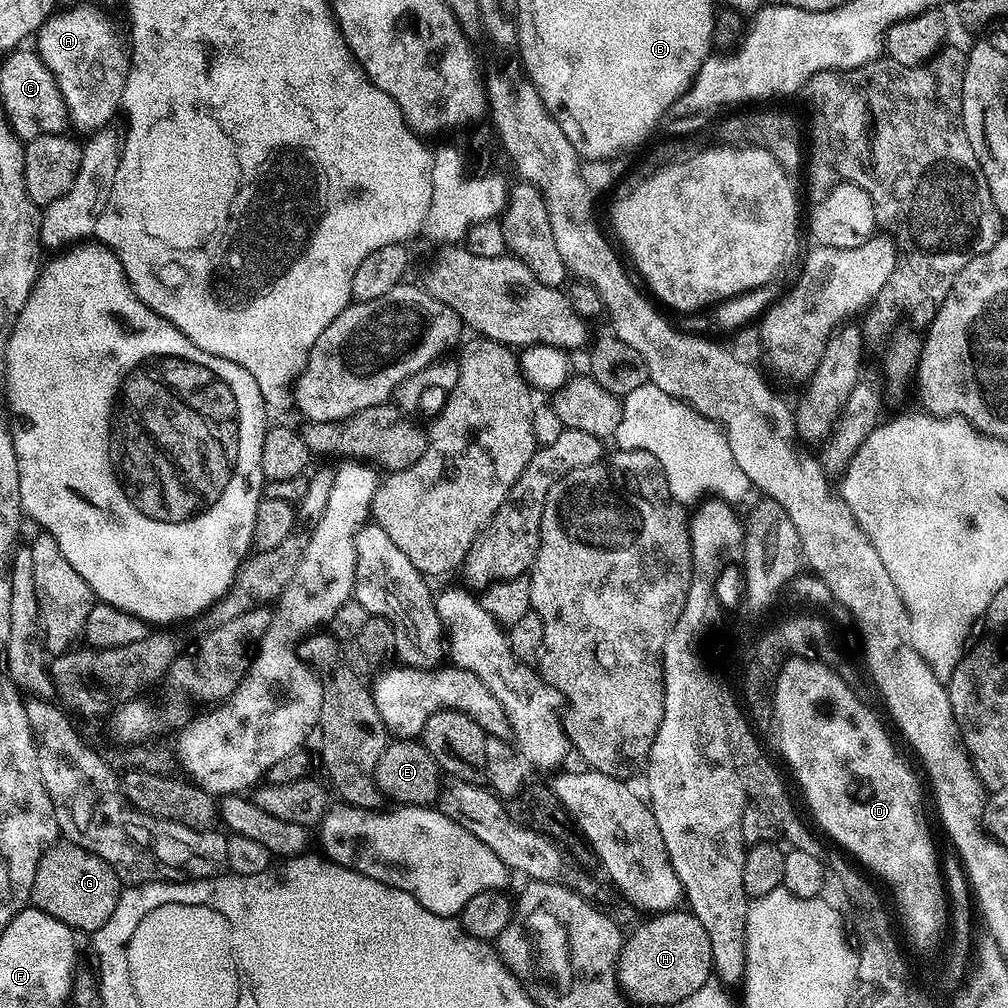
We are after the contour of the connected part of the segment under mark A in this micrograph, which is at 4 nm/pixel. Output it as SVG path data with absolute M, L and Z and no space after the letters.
M80 4L77 8L66 9L65 12L57 11L40 27L39 40L38 55L57 75L71 123L80 128L90 128L88 130L107 129L111 125L108 123L115 118L116 111L121 111L124 103L124 87L130 67L129 49L125 41L124 44L120 41L119 34L112 32L107 14L92 4Z

